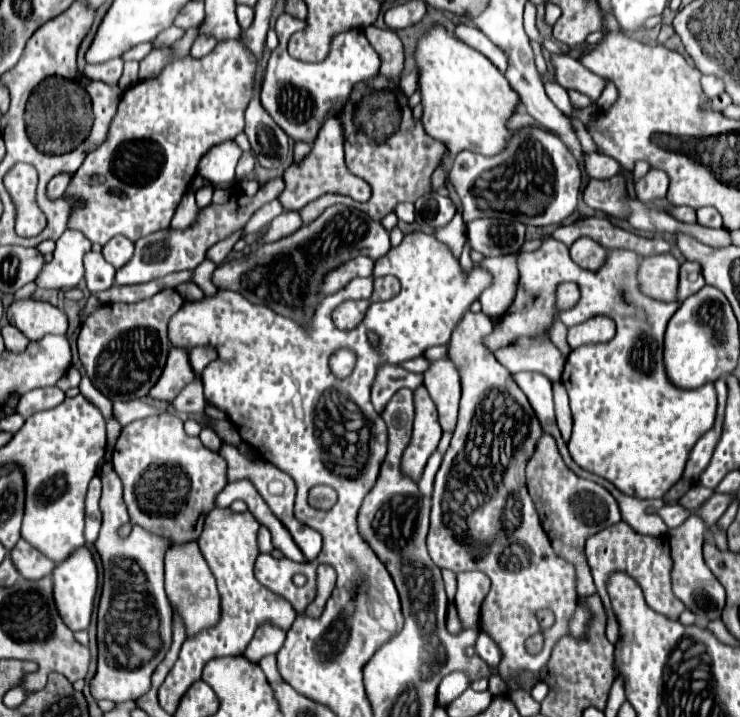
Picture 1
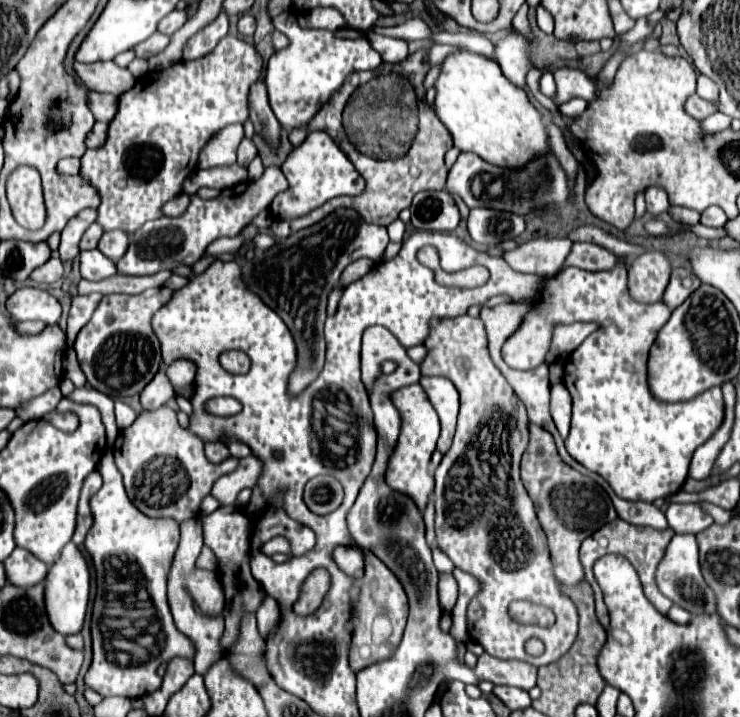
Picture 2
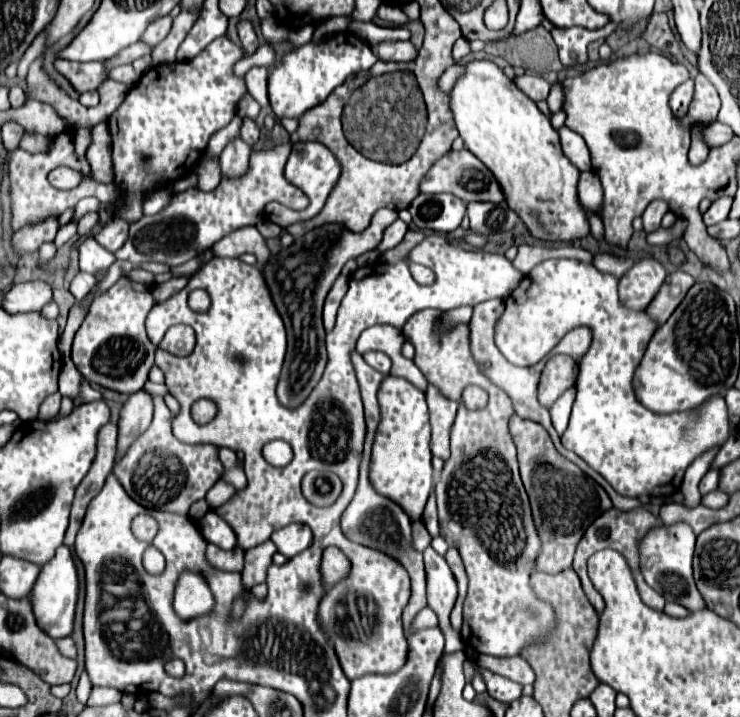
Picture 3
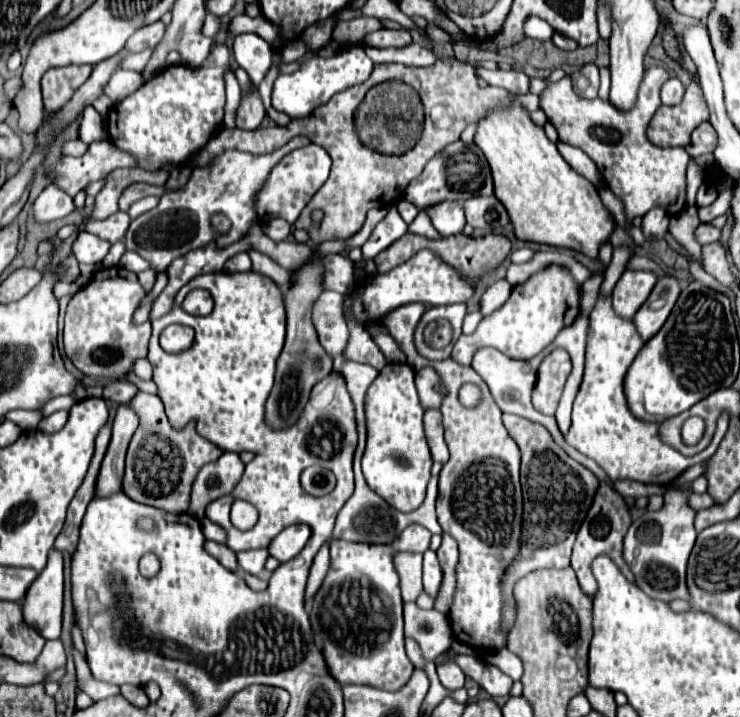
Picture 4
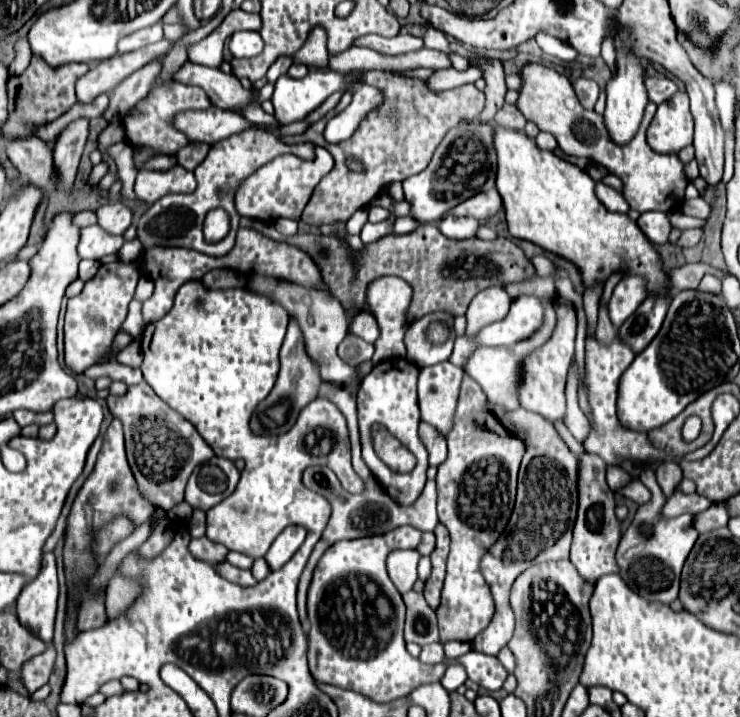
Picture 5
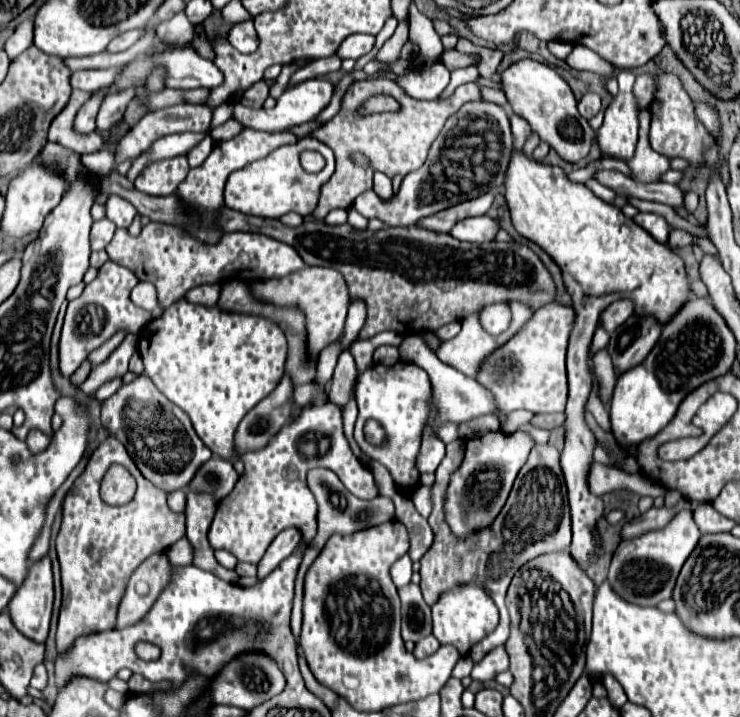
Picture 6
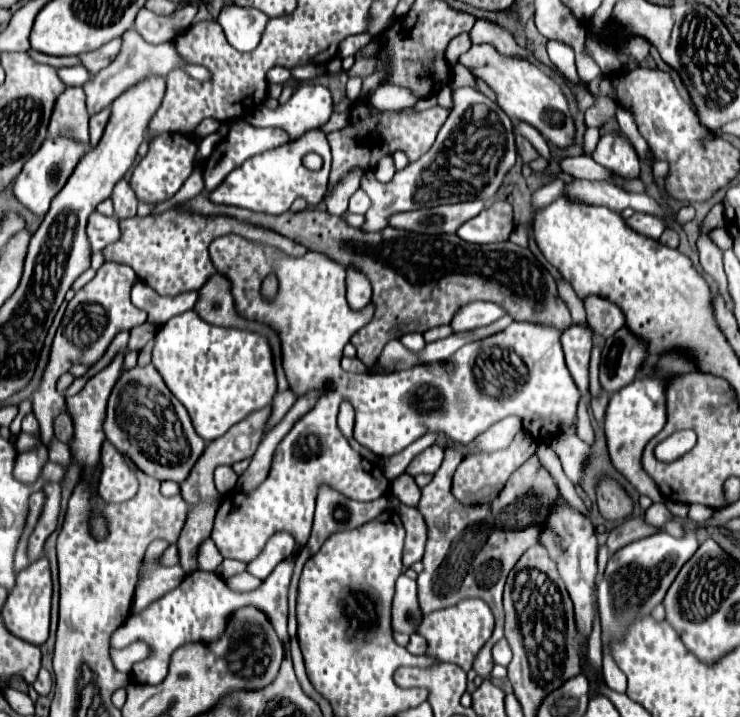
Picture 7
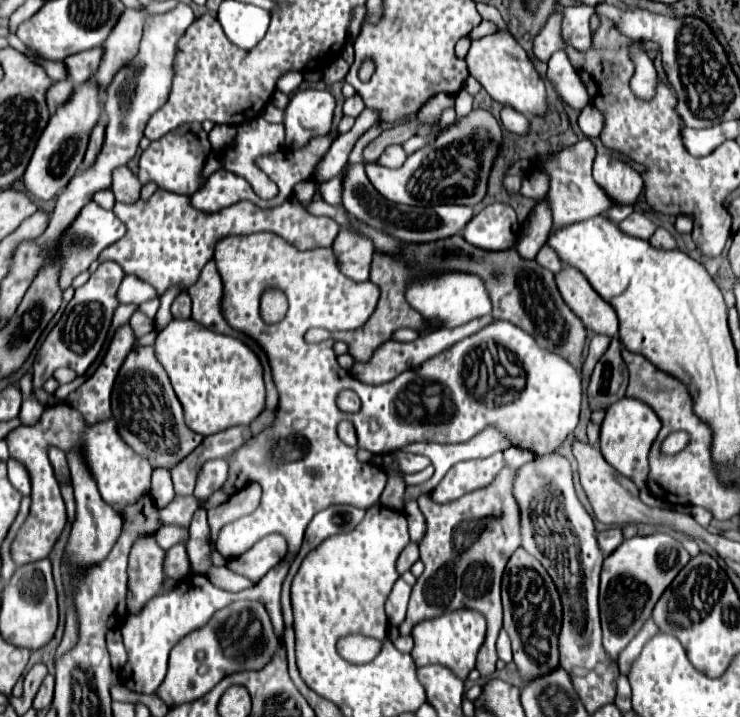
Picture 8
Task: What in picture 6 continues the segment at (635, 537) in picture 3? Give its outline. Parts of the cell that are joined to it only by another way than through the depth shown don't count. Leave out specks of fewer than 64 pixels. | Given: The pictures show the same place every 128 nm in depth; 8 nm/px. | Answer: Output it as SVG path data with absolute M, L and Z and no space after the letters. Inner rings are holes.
M514 152L504 188L516 230L550 254L550 258L560 266L564 286L572 296L574 322L566 356L570 394L564 410L566 432L560 466L568 486L568 502L572 512L570 554L576 562L588 566L596 548L590 530L604 512L602 500L590 494L586 484L596 438L584 420L586 402L592 392L590 344L598 316L610 302L628 298L634 302L634 314L654 316L664 326L690 300L690 280L678 254L668 250L666 244L654 242L654 238L626 218L620 208L600 200L584 184L570 182L558 166L544 166L520 152Z

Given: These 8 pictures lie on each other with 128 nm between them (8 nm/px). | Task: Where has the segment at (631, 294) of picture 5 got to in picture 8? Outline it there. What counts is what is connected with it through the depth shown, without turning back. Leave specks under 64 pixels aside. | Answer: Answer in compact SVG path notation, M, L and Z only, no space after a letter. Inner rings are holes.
M562 264L562 270L554 274L554 278L564 302L588 330L606 336L618 334L618 318L614 308L602 300L602 296L590 286L580 270Z

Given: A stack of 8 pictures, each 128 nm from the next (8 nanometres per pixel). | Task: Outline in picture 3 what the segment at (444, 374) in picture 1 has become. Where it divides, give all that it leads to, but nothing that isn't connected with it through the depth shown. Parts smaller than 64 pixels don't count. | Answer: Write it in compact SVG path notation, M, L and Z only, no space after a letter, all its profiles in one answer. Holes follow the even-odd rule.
M428 386L426 402L430 410L430 426L432 426L432 440L430 450L434 456L448 460L450 456L450 426L454 422L454 414L458 404L442 398L436 386Z

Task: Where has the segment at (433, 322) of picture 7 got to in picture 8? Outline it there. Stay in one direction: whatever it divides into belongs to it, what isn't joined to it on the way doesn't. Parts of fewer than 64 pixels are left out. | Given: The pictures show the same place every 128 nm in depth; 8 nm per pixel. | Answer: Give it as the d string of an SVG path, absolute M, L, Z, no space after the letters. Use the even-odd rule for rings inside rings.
M460 234L430 242L430 244L408 244L404 246L404 254L400 256L388 256L388 254L374 254L372 262L372 282L382 290L376 310L372 312L372 318L358 328L358 332L338 332L332 334L334 340L342 340L348 344L348 354L358 362L368 362L372 352L390 340L392 332L398 328L412 328L422 330L424 318L406 302L404 290L406 282L410 278L420 278L426 274L438 274L446 270L462 270L478 274L488 288L490 300L494 304L494 318L502 318L512 322L514 326L526 330L530 336L534 336L536 344L544 350L550 350L554 354L560 354L564 360L568 360L578 372L582 372L582 350L586 340L586 326L582 320L570 312L566 302L562 302L562 296L558 294L554 276L550 270L542 270L536 260L524 260L514 250L504 252L488 252L478 250L476 246L468 244Z

